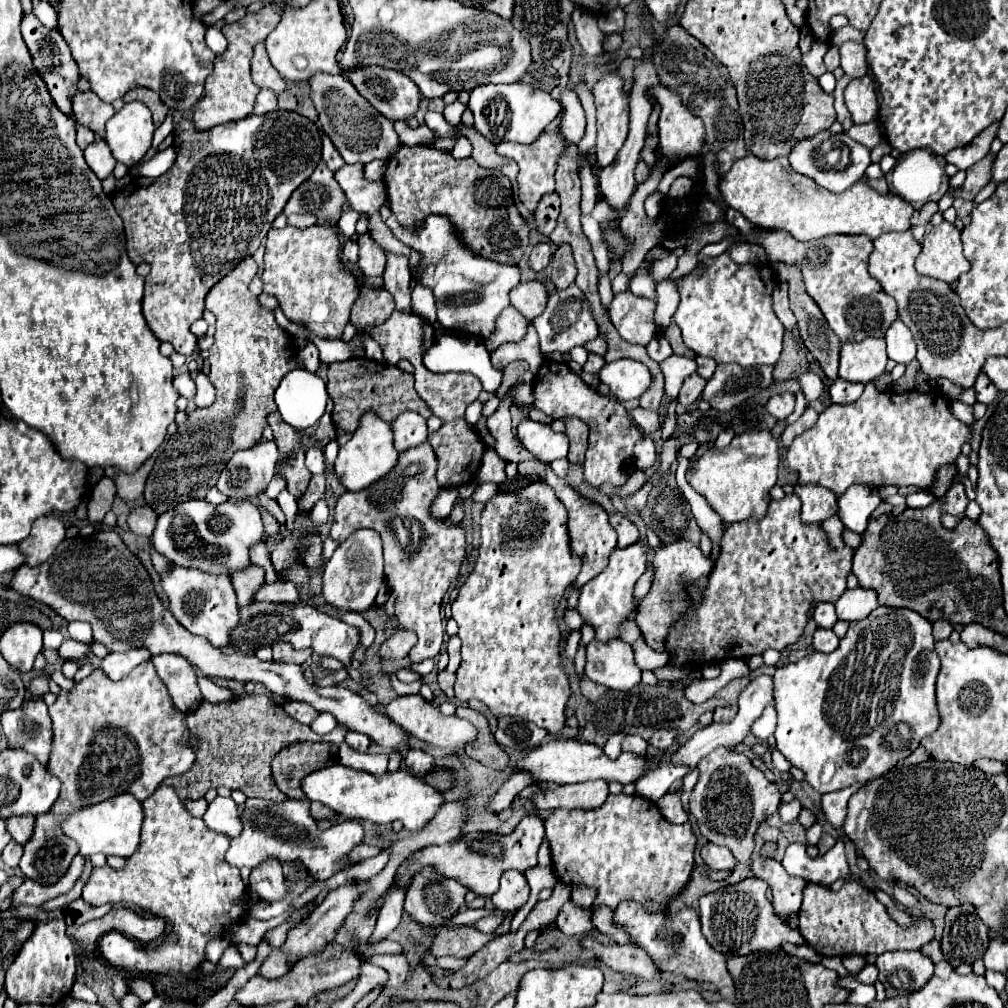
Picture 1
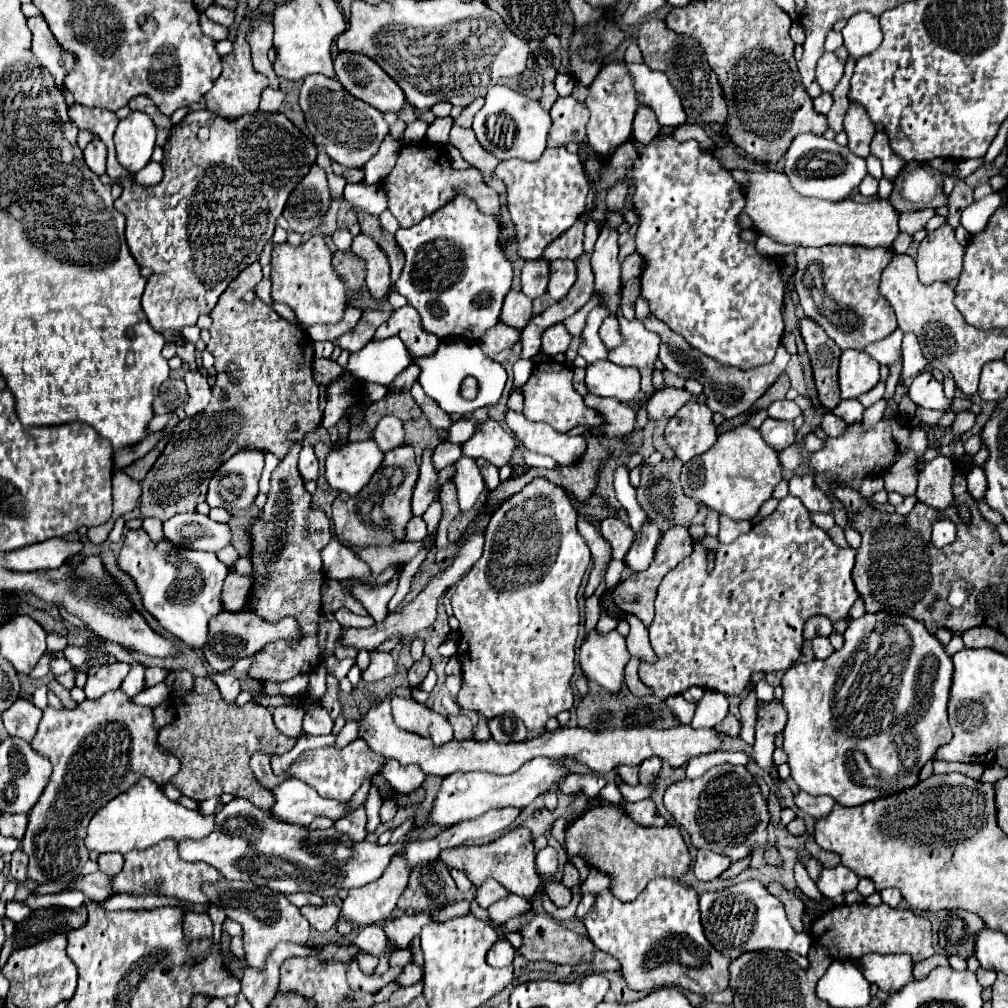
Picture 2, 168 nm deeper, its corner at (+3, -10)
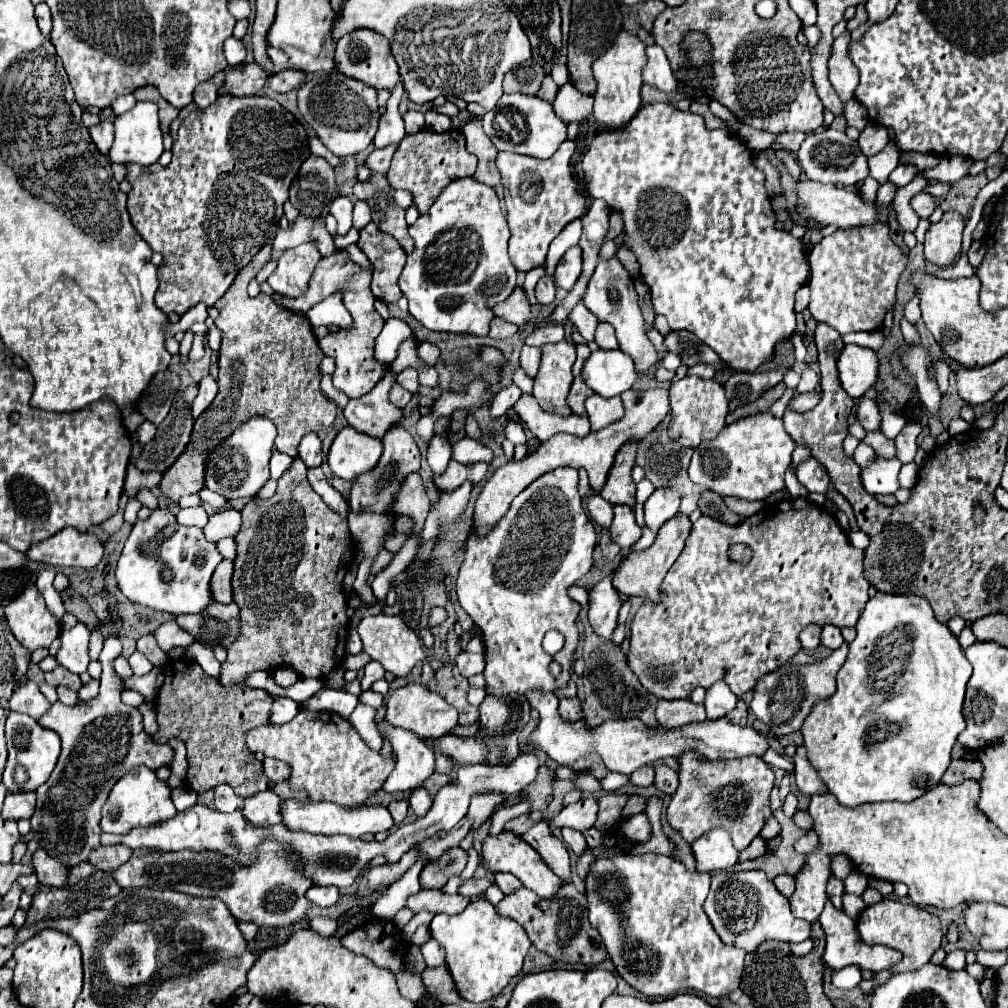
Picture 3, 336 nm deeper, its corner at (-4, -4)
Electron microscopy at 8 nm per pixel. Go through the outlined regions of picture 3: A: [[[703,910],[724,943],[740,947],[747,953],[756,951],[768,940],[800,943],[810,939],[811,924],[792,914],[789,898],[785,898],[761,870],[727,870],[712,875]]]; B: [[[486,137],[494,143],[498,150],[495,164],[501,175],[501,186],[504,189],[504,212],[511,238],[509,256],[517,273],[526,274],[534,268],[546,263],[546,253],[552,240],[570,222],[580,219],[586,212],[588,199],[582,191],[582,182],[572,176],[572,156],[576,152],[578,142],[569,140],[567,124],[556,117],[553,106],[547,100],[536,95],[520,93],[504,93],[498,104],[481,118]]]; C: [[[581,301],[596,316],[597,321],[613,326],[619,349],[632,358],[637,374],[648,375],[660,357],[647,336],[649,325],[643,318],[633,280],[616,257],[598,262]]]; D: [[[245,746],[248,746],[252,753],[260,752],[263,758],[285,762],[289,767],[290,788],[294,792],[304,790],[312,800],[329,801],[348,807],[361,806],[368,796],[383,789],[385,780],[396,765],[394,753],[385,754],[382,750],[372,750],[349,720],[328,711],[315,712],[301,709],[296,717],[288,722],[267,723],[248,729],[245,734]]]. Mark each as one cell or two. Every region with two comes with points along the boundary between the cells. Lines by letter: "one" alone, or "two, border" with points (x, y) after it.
A: one
B: two, border (568, 139), (545, 159), (513, 151), (498, 151)
C: one
D: one

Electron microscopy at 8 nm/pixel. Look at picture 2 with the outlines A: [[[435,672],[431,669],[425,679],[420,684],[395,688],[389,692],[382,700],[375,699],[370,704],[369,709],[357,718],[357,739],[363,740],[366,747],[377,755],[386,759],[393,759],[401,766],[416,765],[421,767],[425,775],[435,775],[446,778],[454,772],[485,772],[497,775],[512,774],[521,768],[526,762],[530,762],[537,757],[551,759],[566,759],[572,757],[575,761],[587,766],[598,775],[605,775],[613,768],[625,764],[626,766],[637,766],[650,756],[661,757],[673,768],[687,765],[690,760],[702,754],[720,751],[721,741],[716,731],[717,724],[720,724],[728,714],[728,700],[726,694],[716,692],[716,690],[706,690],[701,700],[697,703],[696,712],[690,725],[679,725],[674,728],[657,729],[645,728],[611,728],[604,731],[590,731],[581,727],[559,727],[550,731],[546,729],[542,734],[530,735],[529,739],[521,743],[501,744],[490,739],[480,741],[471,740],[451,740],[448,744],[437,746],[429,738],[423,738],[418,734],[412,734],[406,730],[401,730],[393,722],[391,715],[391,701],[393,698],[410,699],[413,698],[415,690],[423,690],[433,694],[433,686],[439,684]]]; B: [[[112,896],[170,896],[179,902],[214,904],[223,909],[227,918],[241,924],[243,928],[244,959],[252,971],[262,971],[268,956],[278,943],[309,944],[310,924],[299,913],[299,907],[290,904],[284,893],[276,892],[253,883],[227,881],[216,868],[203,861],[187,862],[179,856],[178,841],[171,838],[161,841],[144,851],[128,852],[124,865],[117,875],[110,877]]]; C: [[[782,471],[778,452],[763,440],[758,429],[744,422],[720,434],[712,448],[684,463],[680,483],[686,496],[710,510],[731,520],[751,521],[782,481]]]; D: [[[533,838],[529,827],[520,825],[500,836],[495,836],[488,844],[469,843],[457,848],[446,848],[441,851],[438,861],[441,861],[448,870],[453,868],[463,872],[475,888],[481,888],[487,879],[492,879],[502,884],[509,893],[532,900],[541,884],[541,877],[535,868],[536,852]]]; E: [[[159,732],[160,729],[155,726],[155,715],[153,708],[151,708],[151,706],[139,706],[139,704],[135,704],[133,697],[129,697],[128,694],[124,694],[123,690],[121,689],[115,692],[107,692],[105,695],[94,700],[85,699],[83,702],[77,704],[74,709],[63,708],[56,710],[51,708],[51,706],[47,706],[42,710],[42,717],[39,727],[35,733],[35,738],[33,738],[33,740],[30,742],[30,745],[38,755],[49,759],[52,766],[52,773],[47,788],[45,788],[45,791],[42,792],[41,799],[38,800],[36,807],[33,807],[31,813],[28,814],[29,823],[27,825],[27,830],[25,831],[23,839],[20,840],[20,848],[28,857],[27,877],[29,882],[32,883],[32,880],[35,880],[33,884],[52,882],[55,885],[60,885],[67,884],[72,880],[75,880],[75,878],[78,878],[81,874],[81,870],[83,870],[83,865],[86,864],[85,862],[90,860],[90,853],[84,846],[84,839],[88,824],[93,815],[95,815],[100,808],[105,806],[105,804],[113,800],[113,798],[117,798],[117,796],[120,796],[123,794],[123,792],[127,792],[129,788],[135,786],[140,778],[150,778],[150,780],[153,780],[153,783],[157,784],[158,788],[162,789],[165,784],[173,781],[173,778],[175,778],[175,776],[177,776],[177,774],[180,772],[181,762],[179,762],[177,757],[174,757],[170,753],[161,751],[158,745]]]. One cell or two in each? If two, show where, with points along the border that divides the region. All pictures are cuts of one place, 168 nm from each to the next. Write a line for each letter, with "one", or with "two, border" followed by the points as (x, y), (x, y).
A: two, border (690, 724), (695, 728), (707, 727), (715, 729)
B: two, border (224, 879), (217, 883), (208, 884), (203, 888), (203, 892), (210, 903)
C: one
D: one
E: one

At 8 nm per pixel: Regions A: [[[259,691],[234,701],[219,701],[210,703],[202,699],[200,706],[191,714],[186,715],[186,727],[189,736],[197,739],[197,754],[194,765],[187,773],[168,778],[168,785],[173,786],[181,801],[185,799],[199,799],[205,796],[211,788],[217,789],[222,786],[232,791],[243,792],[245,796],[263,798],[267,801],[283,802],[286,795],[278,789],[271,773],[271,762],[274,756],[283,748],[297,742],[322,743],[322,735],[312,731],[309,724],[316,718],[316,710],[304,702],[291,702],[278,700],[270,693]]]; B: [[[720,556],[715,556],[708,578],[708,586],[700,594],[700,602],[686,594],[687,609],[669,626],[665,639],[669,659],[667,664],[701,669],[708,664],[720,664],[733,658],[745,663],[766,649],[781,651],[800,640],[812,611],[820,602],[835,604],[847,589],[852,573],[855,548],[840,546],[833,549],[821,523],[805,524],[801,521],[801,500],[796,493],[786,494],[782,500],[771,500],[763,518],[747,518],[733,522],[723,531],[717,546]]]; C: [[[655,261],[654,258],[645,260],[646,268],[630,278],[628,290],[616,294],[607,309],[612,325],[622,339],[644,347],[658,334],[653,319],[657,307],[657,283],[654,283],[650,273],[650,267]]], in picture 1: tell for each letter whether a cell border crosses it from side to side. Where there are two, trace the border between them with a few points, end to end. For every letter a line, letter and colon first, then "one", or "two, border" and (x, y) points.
A: two, border (280, 700), (281, 707), (291, 717), (308, 725)
B: one
C: two, border (628, 291), (651, 299), (656, 303)

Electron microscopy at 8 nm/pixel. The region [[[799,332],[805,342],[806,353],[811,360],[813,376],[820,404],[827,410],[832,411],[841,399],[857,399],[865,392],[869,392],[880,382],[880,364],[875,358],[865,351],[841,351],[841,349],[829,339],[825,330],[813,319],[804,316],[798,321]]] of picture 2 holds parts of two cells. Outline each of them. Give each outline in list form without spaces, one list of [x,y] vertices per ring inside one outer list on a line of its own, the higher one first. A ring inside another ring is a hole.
[[[804,316],[798,322],[811,360],[818,399],[827,411],[832,411],[841,401],[838,371],[842,351],[813,319]]]
[[[842,351],[839,364],[841,399],[857,399],[880,382],[880,364],[865,351]]]

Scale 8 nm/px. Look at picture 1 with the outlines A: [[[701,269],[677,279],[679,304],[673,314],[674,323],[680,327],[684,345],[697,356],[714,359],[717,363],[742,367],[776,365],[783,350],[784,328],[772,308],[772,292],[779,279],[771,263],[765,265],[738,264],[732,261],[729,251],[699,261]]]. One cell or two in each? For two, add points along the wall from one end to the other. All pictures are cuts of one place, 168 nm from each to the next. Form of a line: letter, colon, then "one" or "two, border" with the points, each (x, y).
A: one

